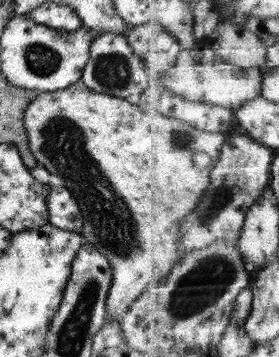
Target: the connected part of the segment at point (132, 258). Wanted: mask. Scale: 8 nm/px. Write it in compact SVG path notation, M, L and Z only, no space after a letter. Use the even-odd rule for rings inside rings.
M74 86L66 87L52 92L38 92L38 94L26 105L22 115L29 152L35 157L38 166L42 166L55 181L67 188L73 198L83 206L80 209L82 219L81 232L87 243L91 244L111 266L111 282L104 303L104 319L120 319L127 311L130 303L149 286L161 287L167 277L170 276L175 266L187 258L182 251L182 222L195 213L199 203L205 197L205 191L211 184L211 173L215 165L222 157L222 149L227 137L222 132L207 132L195 126L183 122L181 119L164 116L162 113L147 113L140 110L133 99L121 99L111 97L104 93L97 93L90 89L79 89Z

